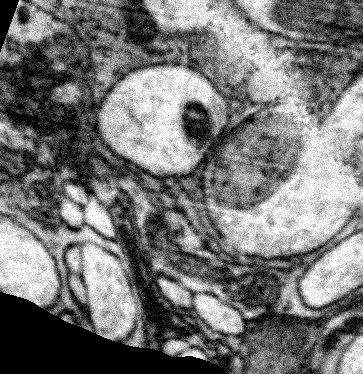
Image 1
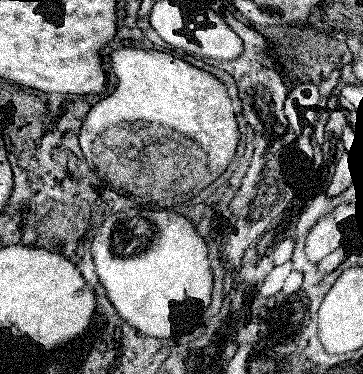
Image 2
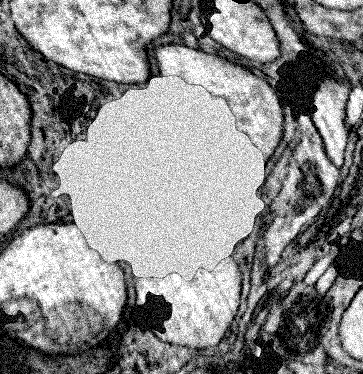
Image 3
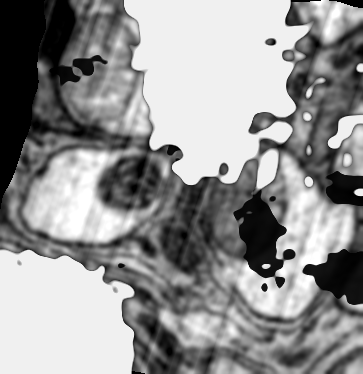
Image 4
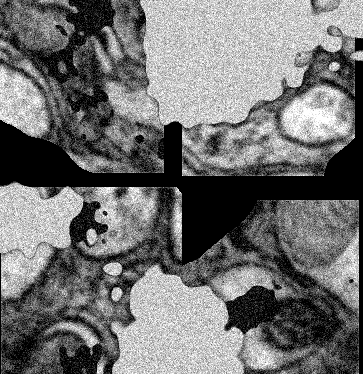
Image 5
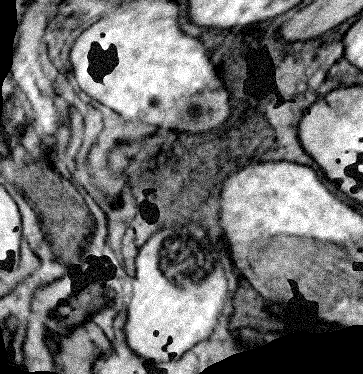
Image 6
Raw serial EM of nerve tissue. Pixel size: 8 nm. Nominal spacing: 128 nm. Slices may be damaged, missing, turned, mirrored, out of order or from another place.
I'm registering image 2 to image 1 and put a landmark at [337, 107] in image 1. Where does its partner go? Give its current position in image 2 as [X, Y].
[62, 93]

